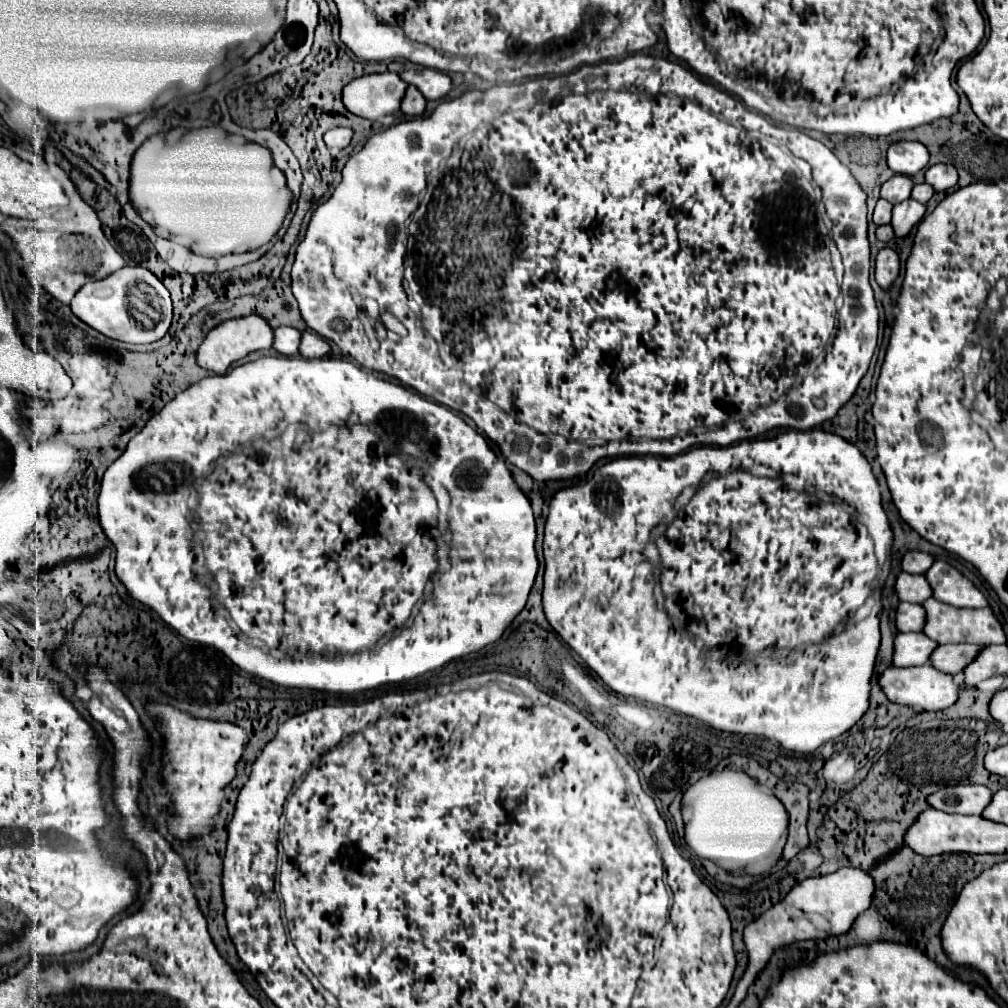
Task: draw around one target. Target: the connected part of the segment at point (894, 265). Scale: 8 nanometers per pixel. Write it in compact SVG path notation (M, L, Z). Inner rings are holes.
M882 248L876 256L876 282L880 288L888 290L900 276L900 260L892 248Z

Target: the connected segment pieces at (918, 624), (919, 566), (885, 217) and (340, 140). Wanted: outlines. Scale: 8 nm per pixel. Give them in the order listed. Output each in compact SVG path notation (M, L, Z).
M900 602L896 608L898 632L920 632L924 626L924 608L920 604Z
M908 550L902 556L902 570L910 572L910 574L924 574L930 566L932 566L934 558L926 552L918 552L918 550Z
M878 200L876 208L874 208L874 224L876 226L882 226L882 224L888 224L890 222L890 212L892 212L892 204L888 204L886 200Z
M332 128L324 134L324 144L328 148L338 148L344 150L352 140L352 130L350 128Z

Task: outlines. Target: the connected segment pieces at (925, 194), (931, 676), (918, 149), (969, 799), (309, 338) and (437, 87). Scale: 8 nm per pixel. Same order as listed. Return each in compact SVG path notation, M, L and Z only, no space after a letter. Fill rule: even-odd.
M916 184L914 188L912 188L912 198L914 200L920 200L922 204L926 204L930 198L932 198L932 194L934 194L934 188L930 186L930 184Z
M930 664L910 666L910 668L890 666L888 670L884 670L880 674L878 684L880 684L882 692L886 694L886 698L890 702L904 704L904 706L910 706L914 710L924 710L924 712L944 710L944 708L952 706L956 702L956 698L958 698L958 686L952 682L952 676L948 676L948 674L932 668Z
M896 142L888 148L886 164L892 172L912 176L928 164L928 150L920 142Z
M968 784L968 786L948 786L940 788L934 794L926 796L930 808L942 812L958 812L958 814L980 814L982 808L988 806L992 792L984 786Z
M304 332L302 340L300 340L300 356L308 358L308 360L316 360L316 358L324 358L330 352L330 346L324 338L320 338L318 334L312 332Z
M418 68L418 70L404 70L400 78L412 86L416 86L426 100L440 100L448 94L452 88L450 78L444 72L430 70L430 68Z

